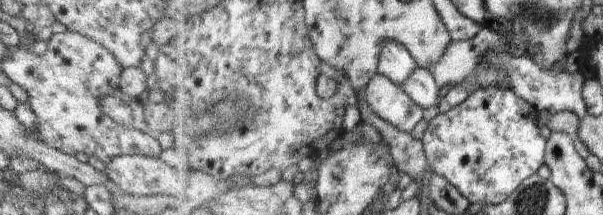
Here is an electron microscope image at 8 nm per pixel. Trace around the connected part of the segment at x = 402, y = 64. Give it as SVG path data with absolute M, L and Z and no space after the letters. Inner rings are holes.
M387 40L382 45L379 73L390 77L396 84L404 85L406 79L420 66L409 48L401 42Z

